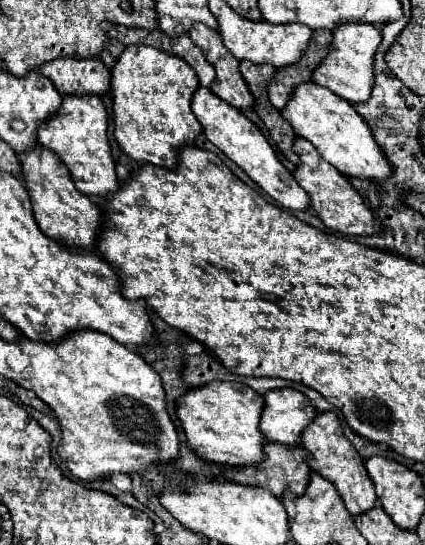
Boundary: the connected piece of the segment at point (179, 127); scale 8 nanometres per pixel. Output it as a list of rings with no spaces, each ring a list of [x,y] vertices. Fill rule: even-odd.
[[[127,46],[125,52],[119,56],[117,64],[111,70],[111,96],[113,96],[113,116],[115,116],[115,138],[121,150],[141,164],[155,164],[161,168],[177,168],[179,150],[189,142],[195,140],[203,126],[191,112],[191,98],[199,88],[199,80],[185,64],[185,60],[161,52],[153,46]]]

